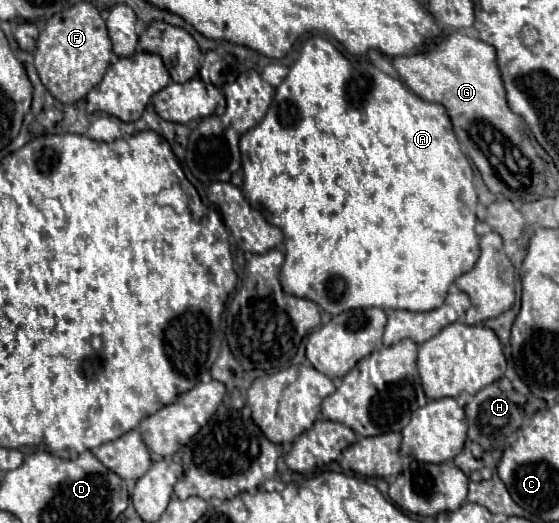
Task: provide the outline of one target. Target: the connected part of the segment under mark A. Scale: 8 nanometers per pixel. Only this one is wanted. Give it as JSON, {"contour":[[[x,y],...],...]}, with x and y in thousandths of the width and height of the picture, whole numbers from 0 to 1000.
{"contour":[[[555,71],[544,82],[533,117],[515,136],[515,147],[504,155],[501,166],[494,166],[494,182],[476,224],[429,266],[429,296],[436,327],[436,377],[454,400],[469,396],[476,407],[483,407],[472,411],[476,423],[487,423],[487,430],[494,430],[508,446],[510,497],[501,518],[504,553],[515,564],[551,568],[555,576],[565,576],[565,583],[572,583],[572,591],[580,591],[594,606],[615,598],[615,591],[651,587],[730,595],[784,591],[798,572],[805,541],[837,514],[844,514],[859,488],[855,449],[848,446],[852,369],[844,358],[844,315],[823,289],[819,266],[809,250],[809,235],[794,205],[751,189],[716,151],[683,140],[665,120],[633,124],[580,71]]]}

